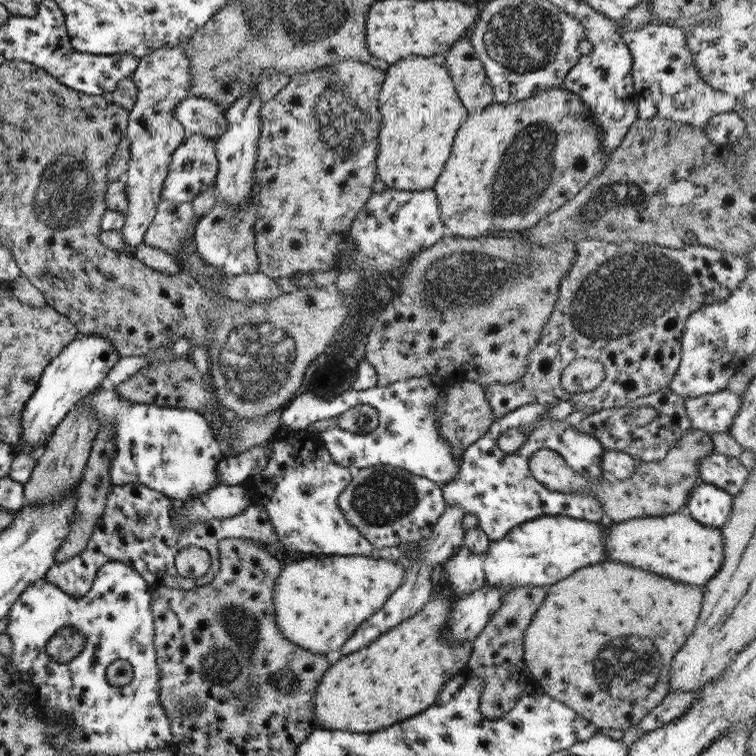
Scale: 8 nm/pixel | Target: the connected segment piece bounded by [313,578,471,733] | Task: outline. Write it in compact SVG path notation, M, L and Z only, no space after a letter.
M437 578L437 583L431 591L429 600L419 609L419 612L397 623L395 627L387 629L375 642L361 647L357 652L337 655L329 668L323 672L315 696L313 696L313 724L321 729L339 729L357 733L369 733L391 726L395 722L405 720L427 706L437 701L437 696L443 684L453 678L461 668L467 666L471 654L471 643L455 643L451 645L445 639L445 626L451 612L451 598L449 593L443 592L445 584Z

